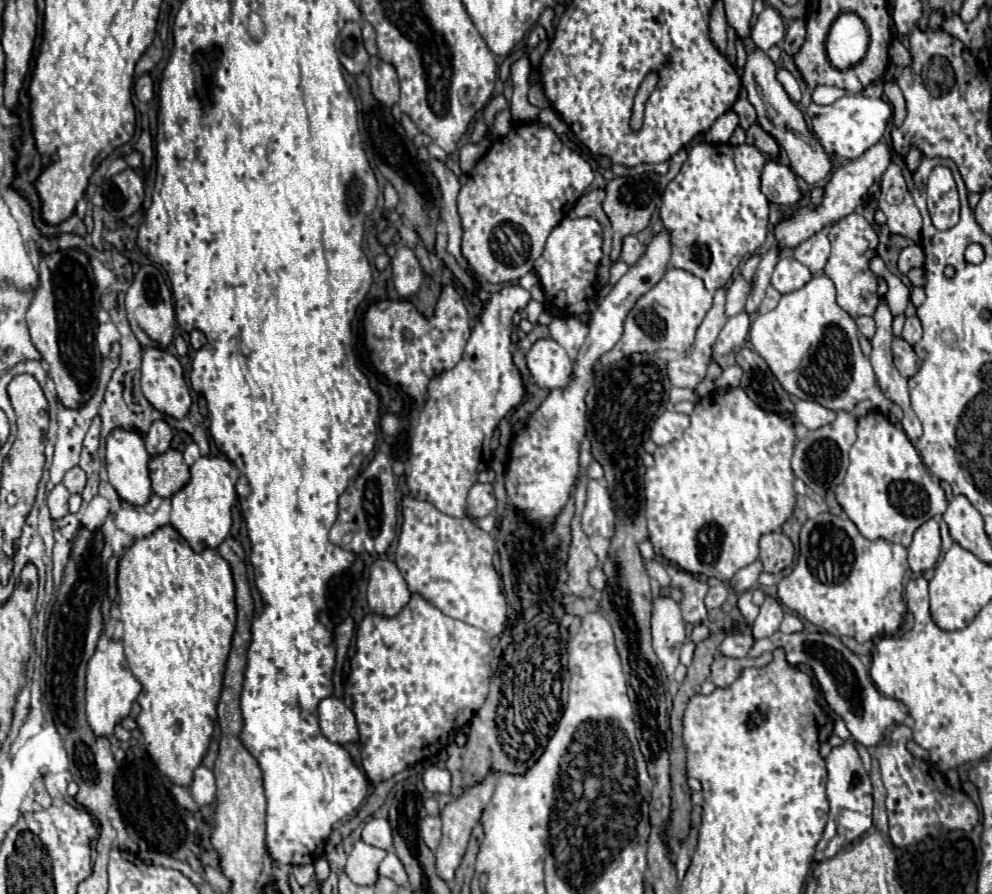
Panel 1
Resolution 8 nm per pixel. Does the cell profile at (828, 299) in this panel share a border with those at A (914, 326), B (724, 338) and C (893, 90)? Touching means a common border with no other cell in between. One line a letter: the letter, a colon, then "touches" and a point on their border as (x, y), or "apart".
A: apart
B: touches (749, 329)
C: apart

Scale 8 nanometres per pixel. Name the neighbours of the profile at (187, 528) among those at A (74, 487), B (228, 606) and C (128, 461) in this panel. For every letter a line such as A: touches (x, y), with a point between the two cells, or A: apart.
A: apart
B: touches (188, 542)
C: apart

